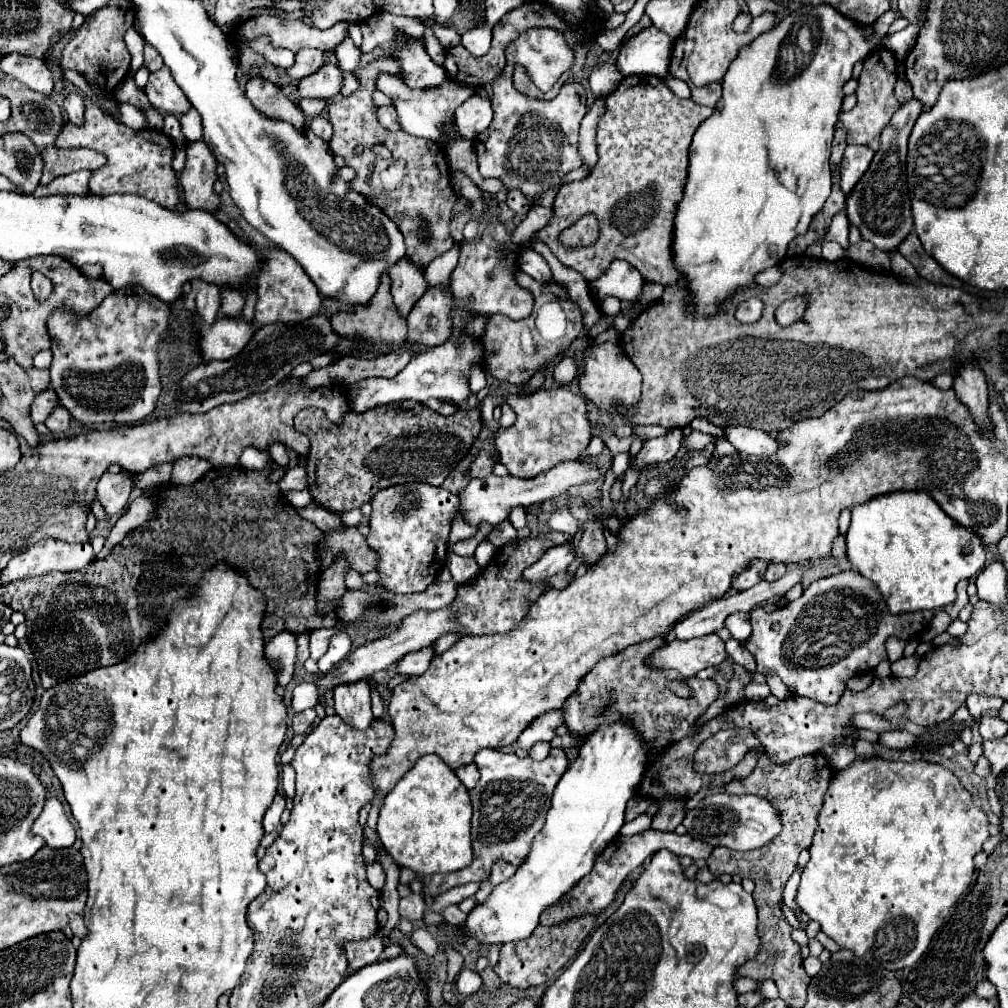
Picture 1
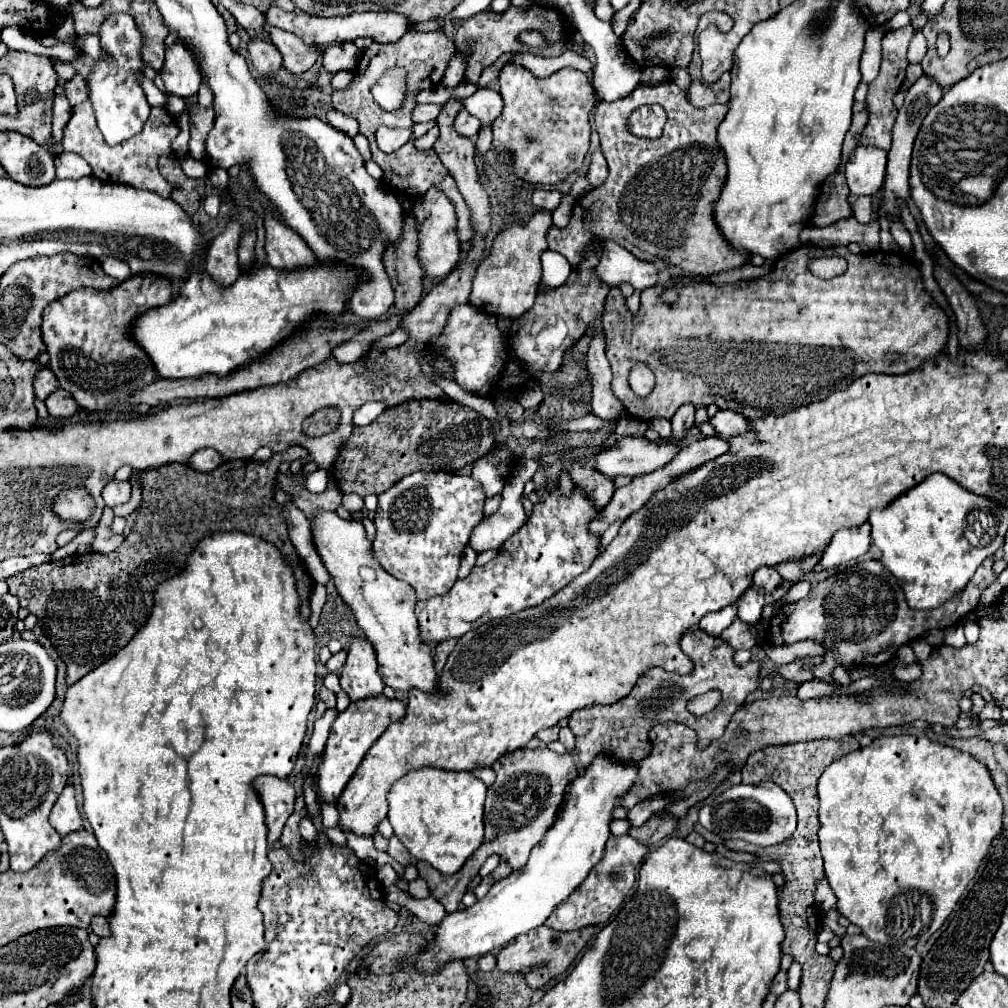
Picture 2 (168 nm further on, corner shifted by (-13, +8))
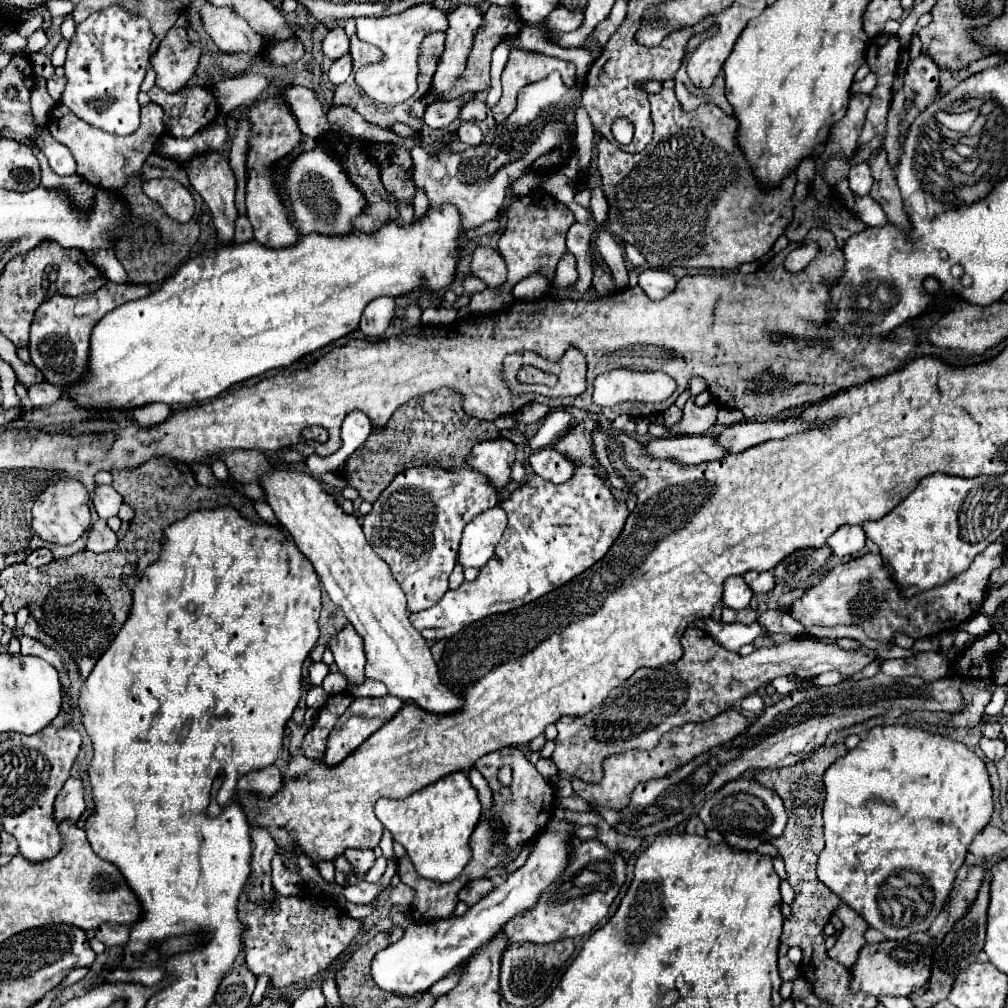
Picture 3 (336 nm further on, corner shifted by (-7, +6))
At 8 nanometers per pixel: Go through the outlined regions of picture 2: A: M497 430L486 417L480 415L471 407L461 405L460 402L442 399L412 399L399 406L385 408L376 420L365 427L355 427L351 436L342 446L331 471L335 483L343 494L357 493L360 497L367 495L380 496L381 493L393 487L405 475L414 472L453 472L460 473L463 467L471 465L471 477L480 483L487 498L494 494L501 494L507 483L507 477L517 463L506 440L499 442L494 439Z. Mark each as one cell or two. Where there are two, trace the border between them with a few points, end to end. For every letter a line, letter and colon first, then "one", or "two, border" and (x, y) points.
A: two, border (499, 442), (485, 453), (471, 465)

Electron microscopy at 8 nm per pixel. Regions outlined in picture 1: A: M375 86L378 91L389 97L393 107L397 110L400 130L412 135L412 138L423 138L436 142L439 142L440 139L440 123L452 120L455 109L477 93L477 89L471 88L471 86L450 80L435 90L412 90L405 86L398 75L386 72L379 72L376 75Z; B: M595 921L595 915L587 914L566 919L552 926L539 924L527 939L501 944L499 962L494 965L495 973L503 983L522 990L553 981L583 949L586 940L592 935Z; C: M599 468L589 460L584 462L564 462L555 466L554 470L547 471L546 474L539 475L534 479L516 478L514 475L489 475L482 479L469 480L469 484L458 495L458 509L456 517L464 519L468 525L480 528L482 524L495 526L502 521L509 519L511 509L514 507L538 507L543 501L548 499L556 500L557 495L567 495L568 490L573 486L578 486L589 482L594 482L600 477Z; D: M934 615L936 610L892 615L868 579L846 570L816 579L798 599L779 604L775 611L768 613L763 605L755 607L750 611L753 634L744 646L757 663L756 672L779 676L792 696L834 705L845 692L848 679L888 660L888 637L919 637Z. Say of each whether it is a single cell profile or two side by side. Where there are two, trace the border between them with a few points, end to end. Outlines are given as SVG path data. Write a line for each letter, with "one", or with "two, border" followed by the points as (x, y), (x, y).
A: one
B: one
C: one
D: one

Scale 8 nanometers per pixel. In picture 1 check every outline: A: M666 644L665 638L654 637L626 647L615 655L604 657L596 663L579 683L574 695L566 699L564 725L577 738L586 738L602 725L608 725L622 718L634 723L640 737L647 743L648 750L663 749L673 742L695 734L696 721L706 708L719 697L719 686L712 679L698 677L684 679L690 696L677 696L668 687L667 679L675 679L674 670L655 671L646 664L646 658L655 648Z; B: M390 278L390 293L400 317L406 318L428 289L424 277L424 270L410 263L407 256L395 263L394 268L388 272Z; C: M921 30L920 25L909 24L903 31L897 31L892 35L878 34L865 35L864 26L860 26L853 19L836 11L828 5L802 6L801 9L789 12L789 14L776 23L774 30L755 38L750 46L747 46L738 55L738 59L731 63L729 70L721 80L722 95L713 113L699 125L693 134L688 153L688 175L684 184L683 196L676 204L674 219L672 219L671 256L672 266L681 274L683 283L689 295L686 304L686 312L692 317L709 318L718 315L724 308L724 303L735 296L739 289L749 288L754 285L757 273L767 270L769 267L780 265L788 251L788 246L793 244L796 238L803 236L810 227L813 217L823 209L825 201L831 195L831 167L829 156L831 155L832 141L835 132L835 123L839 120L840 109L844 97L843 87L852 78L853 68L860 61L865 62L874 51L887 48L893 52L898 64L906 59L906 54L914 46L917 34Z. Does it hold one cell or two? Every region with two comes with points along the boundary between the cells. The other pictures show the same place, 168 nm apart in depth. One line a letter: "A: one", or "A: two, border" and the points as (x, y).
A: one
B: one
C: one

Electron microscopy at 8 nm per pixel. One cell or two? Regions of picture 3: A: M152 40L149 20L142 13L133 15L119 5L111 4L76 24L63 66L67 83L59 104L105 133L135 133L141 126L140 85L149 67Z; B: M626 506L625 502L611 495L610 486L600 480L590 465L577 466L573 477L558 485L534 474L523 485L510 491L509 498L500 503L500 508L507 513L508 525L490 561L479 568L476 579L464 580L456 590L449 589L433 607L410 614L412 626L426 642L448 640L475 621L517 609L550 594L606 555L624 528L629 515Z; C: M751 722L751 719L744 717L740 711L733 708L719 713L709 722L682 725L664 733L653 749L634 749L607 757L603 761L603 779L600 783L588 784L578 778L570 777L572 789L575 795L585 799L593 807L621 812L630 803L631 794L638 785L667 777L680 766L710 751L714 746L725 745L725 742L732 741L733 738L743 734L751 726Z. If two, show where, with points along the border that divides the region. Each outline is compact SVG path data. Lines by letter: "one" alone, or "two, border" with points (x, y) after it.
A: one
B: one
C: one

